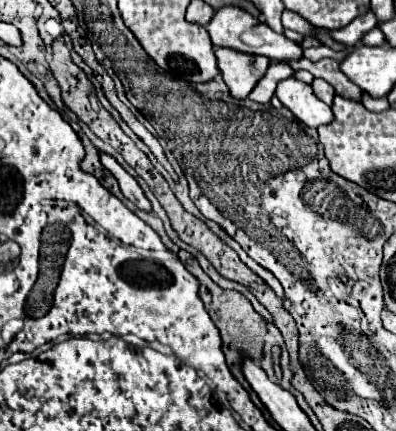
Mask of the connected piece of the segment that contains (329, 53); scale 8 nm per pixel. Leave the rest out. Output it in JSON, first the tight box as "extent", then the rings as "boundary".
{"extent":[303,46,354,62],"boundary":[[[326,46],[310,47],[303,51],[303,56],[311,61],[319,61],[323,58],[332,58],[342,62],[346,55],[352,52],[352,49],[354,49],[354,47],[346,47],[344,51],[337,52]]]}

